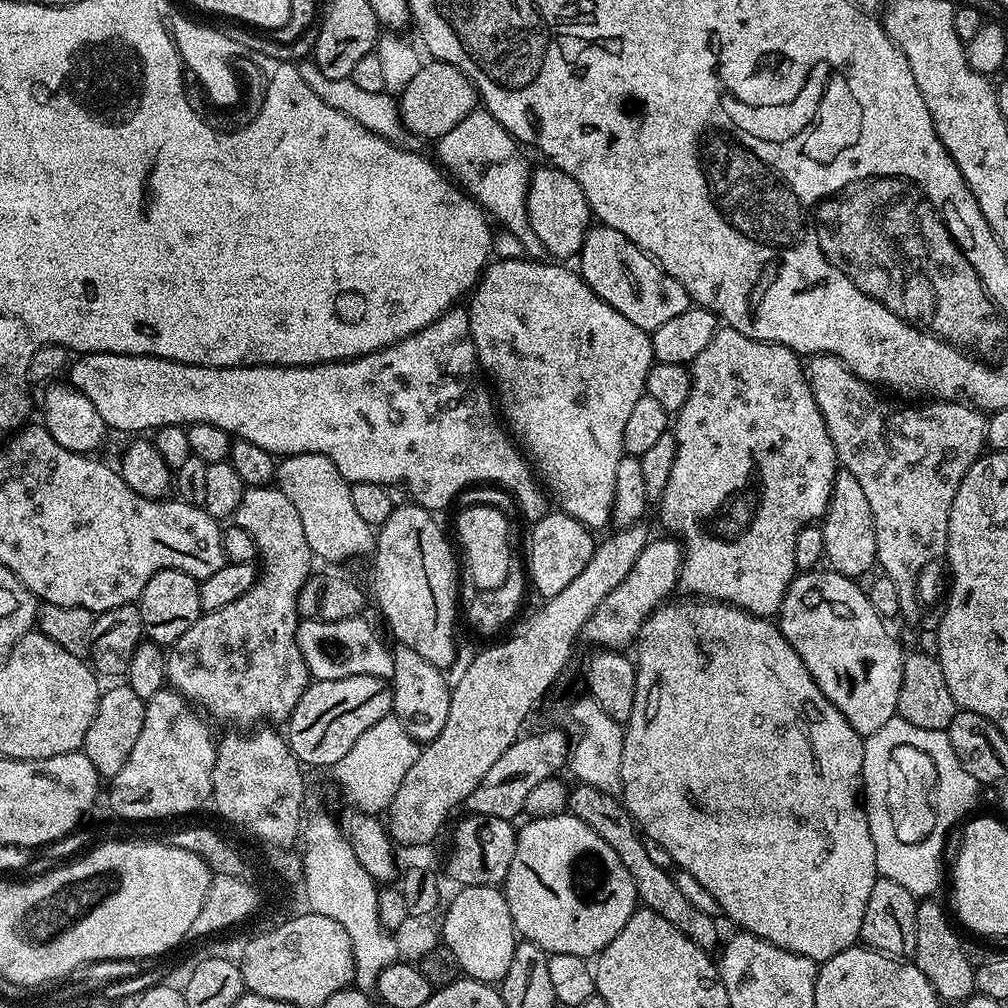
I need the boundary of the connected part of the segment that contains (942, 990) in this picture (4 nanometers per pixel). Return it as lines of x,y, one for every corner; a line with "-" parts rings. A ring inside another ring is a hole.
924,898
916,906
914,962
918,966
918,970
922,970
922,974
926,974
930,986
934,986
936,995
940,997
941,1001
957,1000
957,1002
963,1002
976,992
976,983
974,982
976,970
968,961
965,942
960,941
956,937
955,930
952,929
953,921
950,916
950,921
948,921
943,906
935,904
934,901
935,899
932,898

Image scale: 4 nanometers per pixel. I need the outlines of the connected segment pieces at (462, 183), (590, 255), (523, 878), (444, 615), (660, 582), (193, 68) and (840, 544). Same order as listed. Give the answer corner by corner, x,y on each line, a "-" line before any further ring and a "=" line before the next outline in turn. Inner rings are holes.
486,110
474,111
466,118
462,118
462,122
458,122
458,126
454,126
454,130
450,130
445,136
441,136
439,140
435,141
434,148
436,148
437,156
435,159
442,165
443,171
459,187
465,189
469,196
475,198
485,213
497,225
500,223
499,227
503,231
514,234
514,238
518,238
518,242
522,242
524,251
529,257
540,258
545,255
542,242
538,242
538,234
534,234
534,230
530,226
526,210
530,164
524,161
524,156
520,153
521,145
502,127
498,118
491,116
=
589,227
578,253
579,260
580,277
588,283
590,290
643,332
652,333
658,326
670,322
670,318
678,318
678,314
690,306
686,289
618,230
=
571,814
562,816
538,816
527,821
529,824
520,824
516,834
516,849
514,850
514,862
510,862
510,870
506,874
502,891
506,902
510,906
510,918
514,922
517,933
523,939
528,940
532,944
536,944
543,952
549,954
574,954
585,958
595,957
606,946
610,946
610,942
614,942
614,938
618,938
618,934
622,930
622,926
626,926
626,922
630,922
630,918
635,914
638,907
638,897
636,887
634,886
634,878
630,874
630,870
626,870
626,866
622,866
622,858
618,858
618,854
614,854
614,850
610,850
610,846
602,838
598,838
598,834
594,834
594,830
590,830
590,826
586,826
586,822
582,822
579,818
=
407,502
401,506
393,507
390,518
386,518
384,524
379,525
378,535
374,540
374,557
376,561
372,564
372,592
376,595
376,604
380,607
382,615
388,619
388,628
395,637
396,644
405,644
410,650
414,650
421,658
426,658
426,662
430,662
430,666
447,670
451,668
452,663
456,660
458,645
456,645
456,564
458,568
458,560
452,557
452,548
448,545
448,540
444,537
444,532
440,529
440,524
436,521
437,517
429,512
427,508
420,507
415,502
=
649,539
642,554
638,554
638,560
634,562
630,574
626,574
626,578
622,578
622,582
618,582
618,586
614,586
614,590
610,590
606,598
602,598
598,610
594,610
594,614
586,622
582,633
585,641
588,639
590,643
596,644
592,646
600,648
627,649
627,644
629,647
640,635
640,628
646,618
673,595
672,588
674,592
680,579
684,549
679,539
668,539
672,540
=
170,14
168,25
181,63
191,75
197,76
209,100
220,110
232,106
242,91
239,75
233,69
233,61
238,54
235,40
216,28
194,22
182,14
=
843,470
837,471
834,490
830,494
828,510
824,513
822,521
822,542
824,560
833,572
861,578
860,576
864,575
867,577
877,567
874,514
870,514
870,502
854,474

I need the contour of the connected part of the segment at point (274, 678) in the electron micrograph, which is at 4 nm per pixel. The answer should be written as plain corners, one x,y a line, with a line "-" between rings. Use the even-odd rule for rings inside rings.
245,487
234,522
242,526
242,530
246,530
246,534
250,534
256,543
260,559
256,582
246,594
230,602
229,606
200,615
178,642
171,645
166,656
167,683
189,703
203,709
213,721
216,719
224,724
237,724
240,728
260,724
263,720
283,725
290,718
294,706
298,706
298,700
310,683
308,667
298,650
296,634
300,621
301,588
311,575
310,564
313,564
314,557
306,542
306,534
302,531
298,510
294,510
290,498
286,498
286,494
282,494
278,487

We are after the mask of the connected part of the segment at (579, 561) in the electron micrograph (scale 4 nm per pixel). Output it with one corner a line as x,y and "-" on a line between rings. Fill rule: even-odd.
550,510
541,520
531,525
532,533
528,536
528,556
526,555
526,576
541,592
541,597
547,598
558,594
582,574
586,562
594,554
597,541
592,540
593,533
582,522
570,518
559,510

